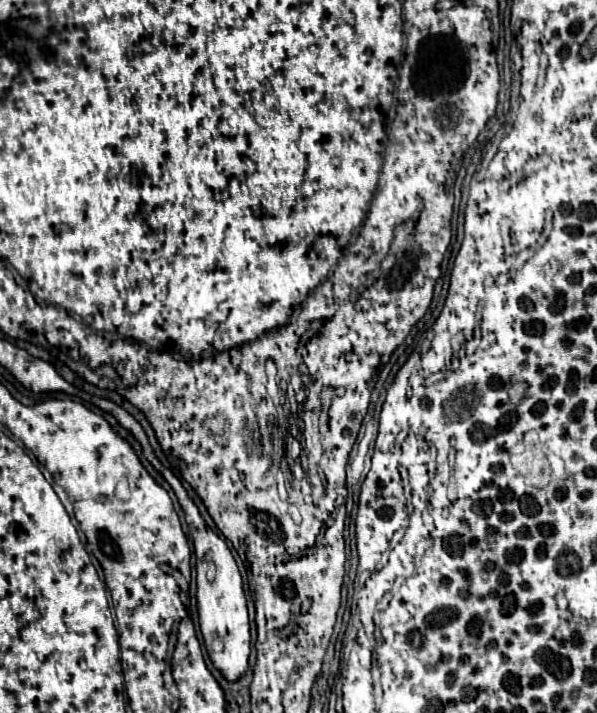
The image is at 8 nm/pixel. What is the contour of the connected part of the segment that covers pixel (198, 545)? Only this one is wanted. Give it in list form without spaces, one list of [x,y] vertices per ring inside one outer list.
[[[84,396],[84,400],[92,402],[94,406],[102,408],[104,412],[110,412],[116,422],[126,428],[142,446],[142,454],[144,458],[164,476],[164,480],[172,486],[184,516],[186,516],[186,524],[188,524],[188,532],[194,540],[194,552],[196,552],[196,582],[198,582],[198,616],[200,616],[200,632],[204,638],[204,646],[206,652],[212,660],[212,664],[218,668],[218,672],[228,680],[228,682],[236,682],[240,680],[246,670],[248,670],[248,658],[250,658],[250,622],[248,622],[248,612],[246,612],[246,596],[242,590],[242,578],[236,566],[236,560],[232,558],[226,542],[212,530],[208,528],[208,524],[204,522],[204,518],[200,516],[198,508],[194,506],[194,502],[190,500],[190,496],[186,494],[186,490],[182,488],[180,480],[168,470],[164,468],[158,458],[154,456],[148,438],[144,434],[144,430],[140,428],[140,424],[118,404],[110,402],[110,400],[102,400],[102,398],[94,398],[94,396]]]

